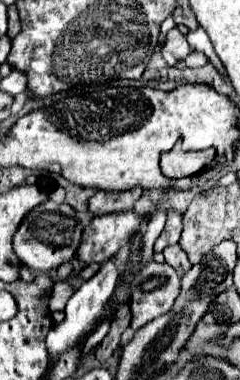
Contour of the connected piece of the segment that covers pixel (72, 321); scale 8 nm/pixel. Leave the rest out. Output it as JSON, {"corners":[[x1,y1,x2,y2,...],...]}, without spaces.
{"corners":[[113,257,113,259,105,261,99,267,99,271,91,279,83,281,83,285,73,293,73,297,69,299,69,303,65,307,65,321,59,323,59,325,55,325,55,327,51,327,51,331,47,333,47,351,51,353,49,355,51,363,57,361,57,357,59,357,61,351,65,351,73,343,77,343,81,337,85,337,93,329,93,323,97,319,101,319,105,305,107,305,109,297,113,295,113,291,117,287,117,279,119,279,119,271,115,269,115,257]]}

